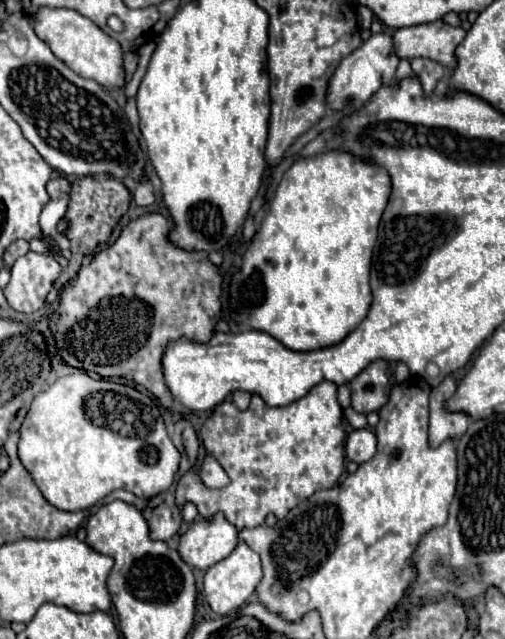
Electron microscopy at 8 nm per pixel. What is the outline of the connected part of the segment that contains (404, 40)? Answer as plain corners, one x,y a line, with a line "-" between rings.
431,21
403,27
393,33
393,51
399,59
427,57
443,67
455,67
455,47
465,39
463,27
451,27
445,21

